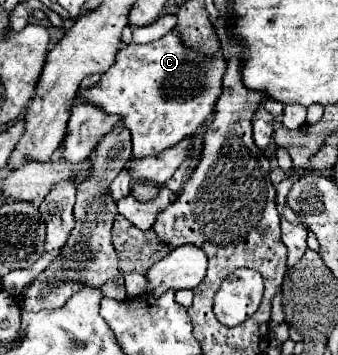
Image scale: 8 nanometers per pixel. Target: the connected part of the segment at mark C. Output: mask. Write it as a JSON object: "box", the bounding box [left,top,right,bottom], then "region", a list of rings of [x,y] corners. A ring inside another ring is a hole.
{"box":[75,30,225,158],"region":[[[171,30],[155,42],[123,46],[101,80],[89,90],[77,92],[75,100],[87,100],[105,114],[125,116],[125,124],[133,136],[133,158],[153,156],[191,136],[213,114],[225,68],[221,50],[215,58],[199,56],[185,48],[177,32]]]}

